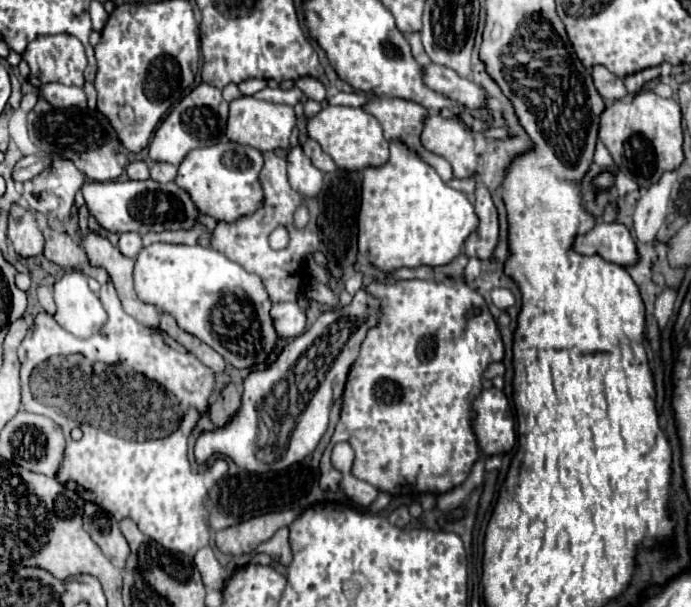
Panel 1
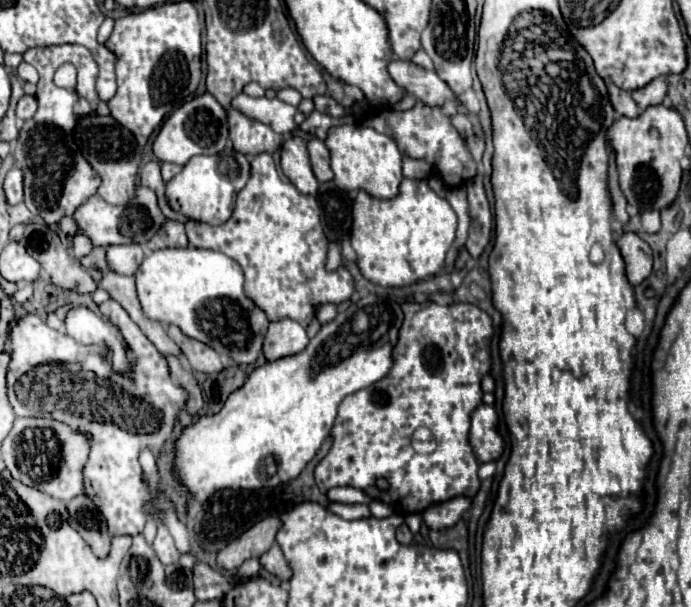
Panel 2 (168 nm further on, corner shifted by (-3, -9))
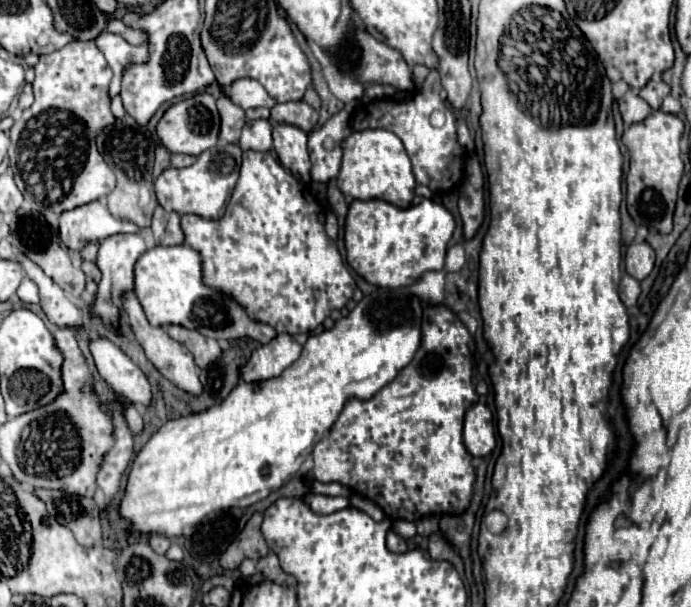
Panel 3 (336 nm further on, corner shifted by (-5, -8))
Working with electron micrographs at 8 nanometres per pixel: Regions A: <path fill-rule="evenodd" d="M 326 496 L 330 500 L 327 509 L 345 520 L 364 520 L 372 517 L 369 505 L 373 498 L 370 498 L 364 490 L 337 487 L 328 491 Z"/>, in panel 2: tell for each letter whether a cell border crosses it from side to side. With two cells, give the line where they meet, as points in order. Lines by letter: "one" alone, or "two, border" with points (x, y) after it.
A: two, border (330, 503), (339, 501), (341, 503), (366, 503), (368, 505)

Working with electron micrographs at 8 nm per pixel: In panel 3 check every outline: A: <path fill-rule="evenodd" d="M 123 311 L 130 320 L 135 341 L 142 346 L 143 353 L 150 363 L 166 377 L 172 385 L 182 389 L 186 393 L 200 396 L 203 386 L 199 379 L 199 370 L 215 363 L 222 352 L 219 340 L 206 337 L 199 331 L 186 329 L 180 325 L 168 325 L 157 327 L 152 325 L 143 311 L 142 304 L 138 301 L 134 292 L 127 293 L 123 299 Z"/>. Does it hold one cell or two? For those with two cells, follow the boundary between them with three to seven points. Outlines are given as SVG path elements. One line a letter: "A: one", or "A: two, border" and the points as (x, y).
A: two, border (164, 327), (165, 332), (171, 338), (181, 342), (187, 348), (198, 370)

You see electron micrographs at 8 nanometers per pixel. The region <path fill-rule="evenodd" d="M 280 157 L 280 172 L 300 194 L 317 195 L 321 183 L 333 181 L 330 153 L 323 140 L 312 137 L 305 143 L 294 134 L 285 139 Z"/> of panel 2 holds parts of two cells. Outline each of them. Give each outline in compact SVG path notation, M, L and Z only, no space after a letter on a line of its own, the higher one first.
M295 134L286 138L280 157L280 172L296 187L296 190L304 195L317 195L321 182L312 171L307 143Z
M312 137L307 143L310 165L316 178L321 182L333 181L334 172L330 167L330 153L323 140Z

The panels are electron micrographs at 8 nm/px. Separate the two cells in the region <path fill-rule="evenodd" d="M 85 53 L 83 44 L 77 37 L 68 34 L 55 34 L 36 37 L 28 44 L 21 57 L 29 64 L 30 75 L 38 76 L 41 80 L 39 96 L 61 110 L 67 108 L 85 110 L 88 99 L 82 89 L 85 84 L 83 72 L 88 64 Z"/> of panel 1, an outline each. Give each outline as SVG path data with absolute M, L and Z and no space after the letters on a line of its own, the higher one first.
M68 34L42 35L28 44L21 54L27 61L30 75L38 76L41 84L58 83L62 85L82 87L85 84L84 71L88 60L83 44L77 37Z
M46 83L40 85L39 96L47 100L50 105L61 110L67 108L87 108L87 97L82 87L62 85L58 83Z

